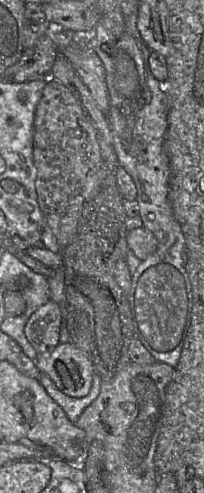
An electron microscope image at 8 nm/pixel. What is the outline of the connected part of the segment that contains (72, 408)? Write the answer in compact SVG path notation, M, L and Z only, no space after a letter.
M95 372L88 395L82 398L74 398L57 388L53 380L44 373L41 373L39 381L51 398L64 410L69 420L73 423L77 422L83 411L98 397L103 383L103 379Z

